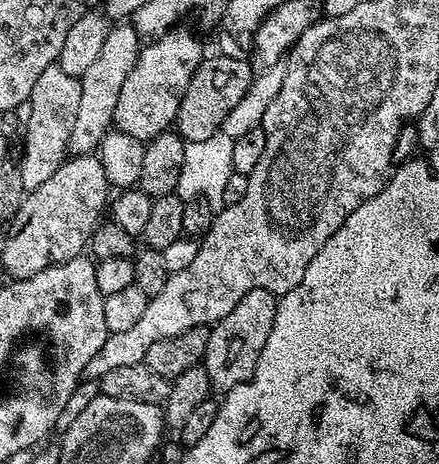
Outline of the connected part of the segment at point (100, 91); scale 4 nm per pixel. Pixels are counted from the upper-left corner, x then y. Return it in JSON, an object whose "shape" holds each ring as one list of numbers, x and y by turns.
{"shape":[[115,24,110,27,105,36,105,45,97,60,93,60,89,72,79,79,81,84,81,100,77,104,77,116,73,120,73,128,69,132,68,151,72,155,89,154,98,151,101,140,106,134,112,133,117,99,121,97,121,87,125,79,139,59,141,39,135,27,130,24]]}

